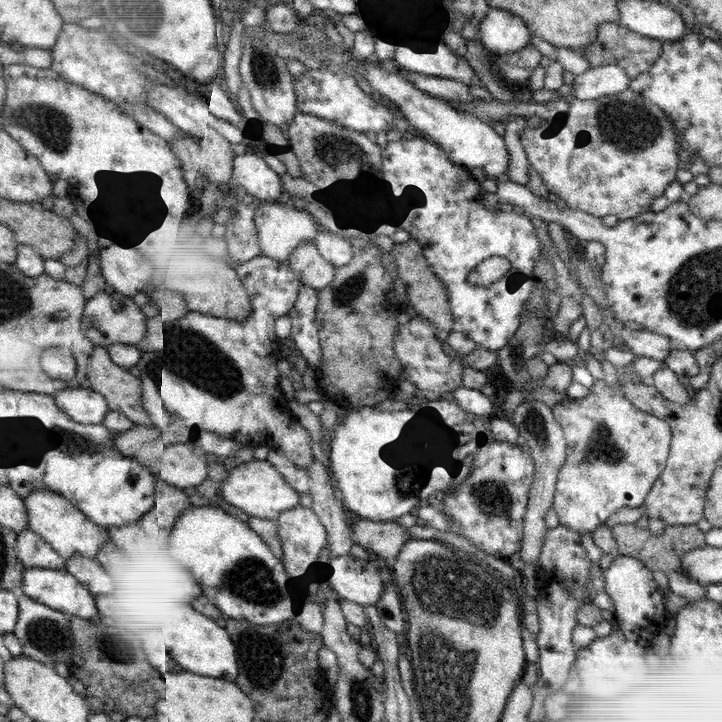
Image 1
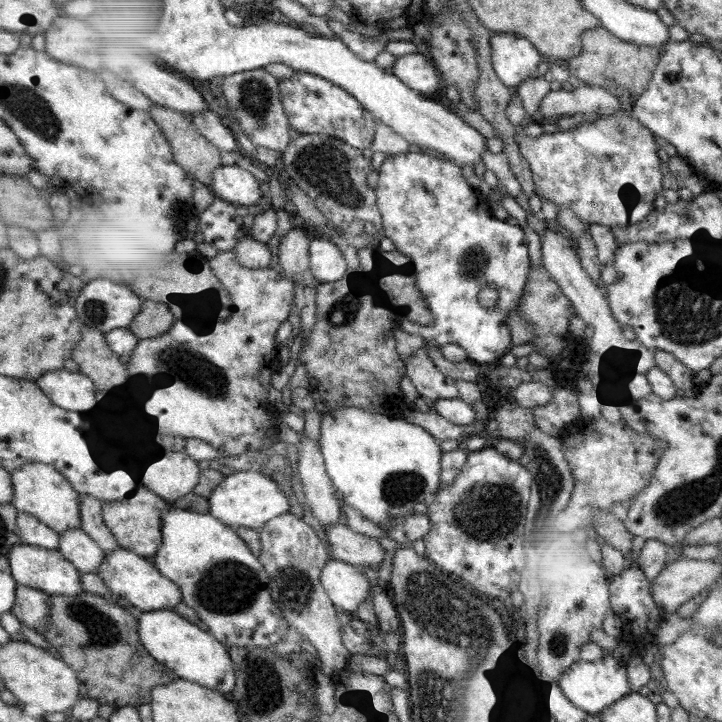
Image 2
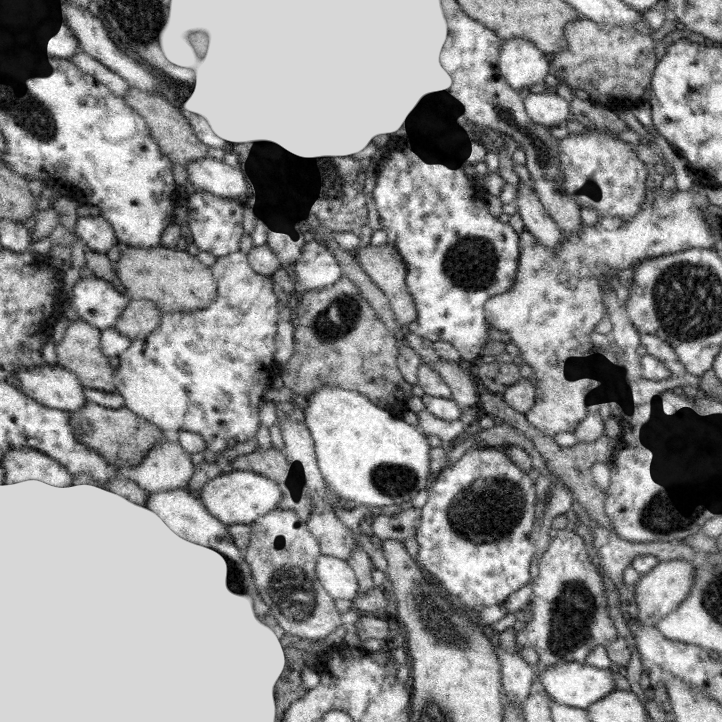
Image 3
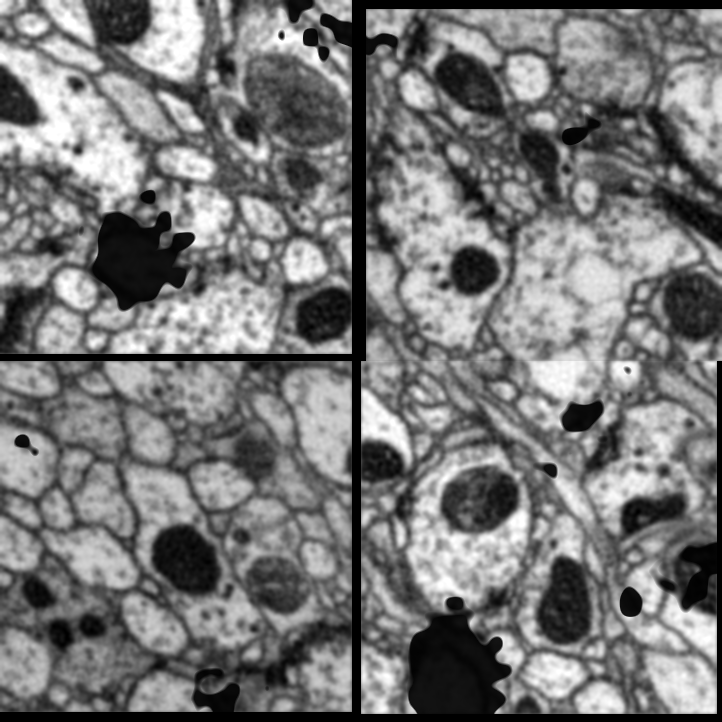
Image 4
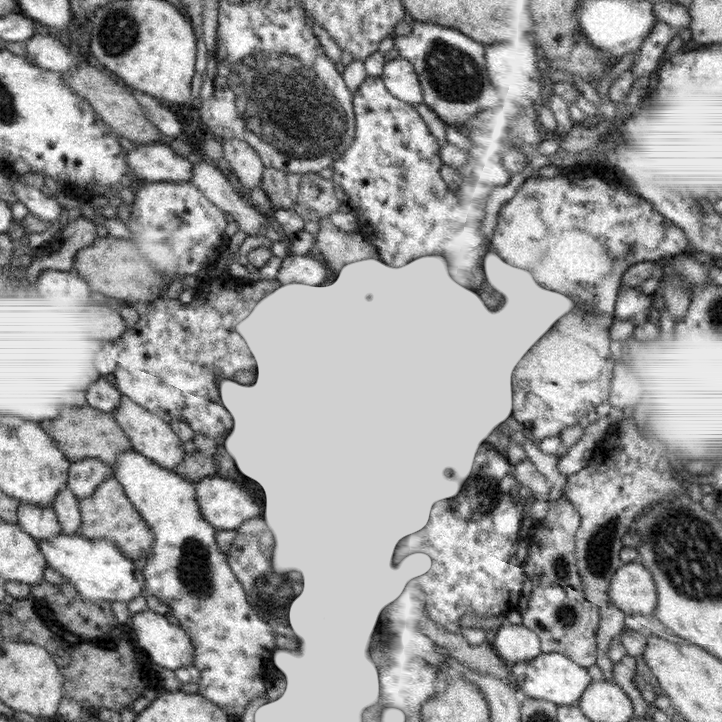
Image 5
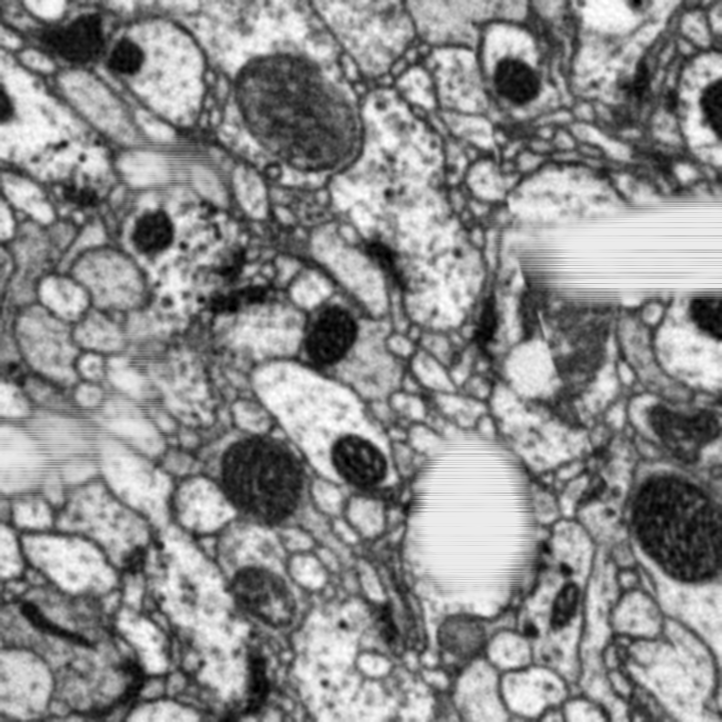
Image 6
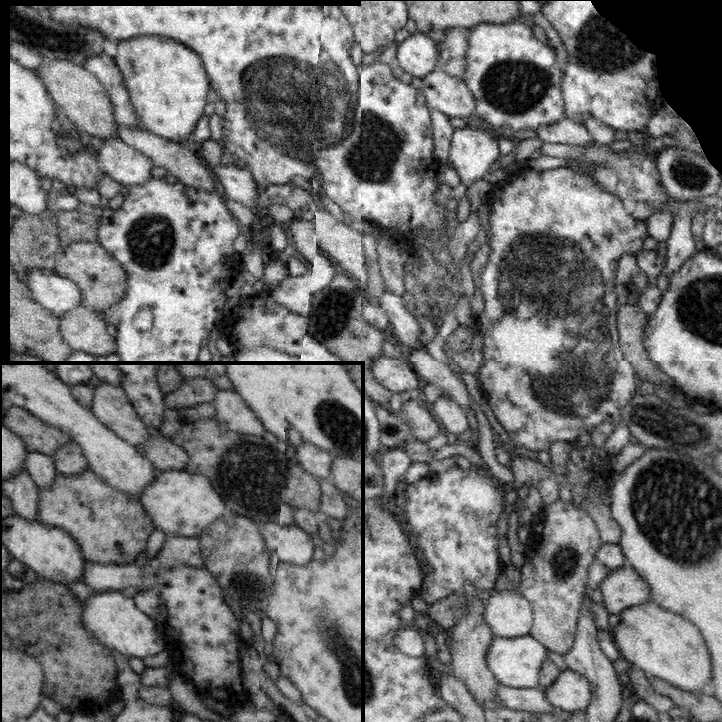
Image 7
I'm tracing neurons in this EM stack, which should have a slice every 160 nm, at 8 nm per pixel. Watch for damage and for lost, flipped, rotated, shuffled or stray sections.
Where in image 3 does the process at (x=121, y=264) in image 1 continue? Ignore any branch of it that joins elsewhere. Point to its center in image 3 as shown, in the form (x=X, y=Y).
(x=96, y=232)

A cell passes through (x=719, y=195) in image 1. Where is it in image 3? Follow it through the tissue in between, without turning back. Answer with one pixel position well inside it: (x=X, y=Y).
(x=558, y=296)

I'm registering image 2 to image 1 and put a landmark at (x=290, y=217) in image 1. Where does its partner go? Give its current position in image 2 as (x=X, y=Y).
(x=289, y=231)

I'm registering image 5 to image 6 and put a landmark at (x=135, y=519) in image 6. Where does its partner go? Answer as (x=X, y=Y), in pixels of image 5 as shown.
(x=139, y=514)

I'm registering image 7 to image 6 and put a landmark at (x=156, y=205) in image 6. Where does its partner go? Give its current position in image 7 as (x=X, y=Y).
(x=161, y=208)

